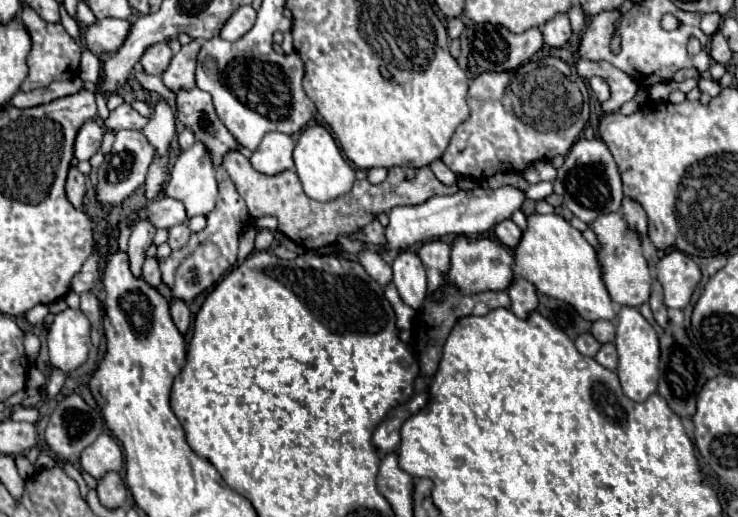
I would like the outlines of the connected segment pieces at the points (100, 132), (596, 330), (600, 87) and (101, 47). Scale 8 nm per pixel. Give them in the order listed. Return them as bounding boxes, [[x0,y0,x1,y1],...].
[[74,119,104,161],[590,319,614,341],[588,77,610,103],[82,17,130,55]]

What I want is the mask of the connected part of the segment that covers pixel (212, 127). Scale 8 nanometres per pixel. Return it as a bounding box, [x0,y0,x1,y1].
[176,87,238,167]

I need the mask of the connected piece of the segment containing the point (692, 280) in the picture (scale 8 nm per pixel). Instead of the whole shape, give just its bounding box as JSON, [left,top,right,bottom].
[656,249,702,309]

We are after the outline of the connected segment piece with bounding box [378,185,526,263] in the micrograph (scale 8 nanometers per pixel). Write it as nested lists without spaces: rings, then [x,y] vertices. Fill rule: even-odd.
[[[504,185],[500,189],[484,189],[476,187],[470,191],[458,191],[454,195],[442,195],[442,197],[432,197],[422,205],[416,207],[394,207],[390,211],[390,221],[384,229],[386,235],[386,245],[380,247],[380,257],[386,263],[392,263],[396,253],[410,249],[412,245],[422,245],[428,239],[444,237],[444,235],[478,235],[478,233],[488,233],[492,225],[496,225],[502,219],[508,219],[520,205],[524,203],[526,195],[522,189],[514,185]]]

